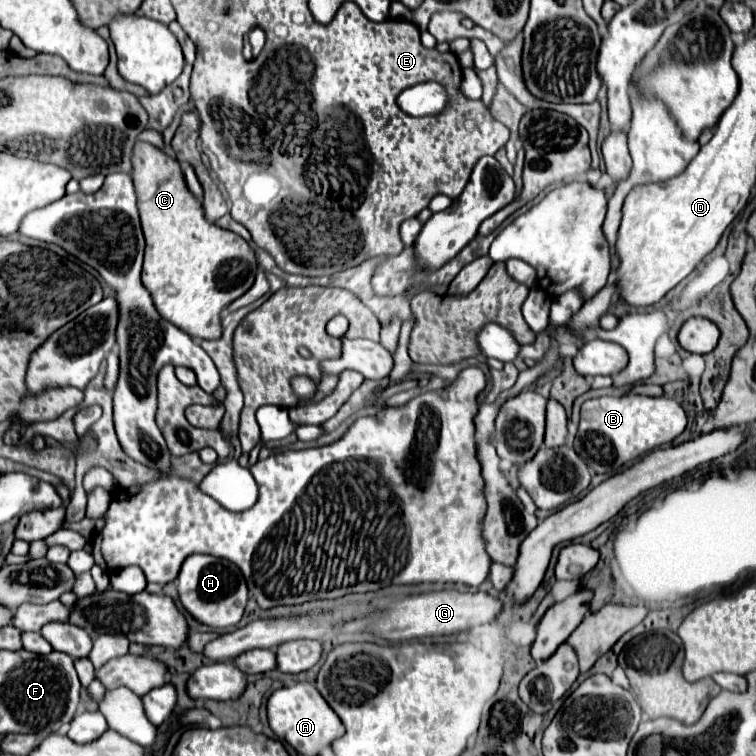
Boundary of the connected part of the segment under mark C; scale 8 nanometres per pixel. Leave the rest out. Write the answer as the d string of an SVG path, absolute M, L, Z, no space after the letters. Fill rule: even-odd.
M136 142L132 156L132 180L138 194L138 208L146 238L146 256L142 268L144 288L152 294L152 300L158 306L156 310L162 318L166 318L192 338L216 340L218 336L222 336L222 308L246 294L254 284L258 272L254 250L242 236L210 224L204 218L204 208L188 190L178 160L164 154L160 148L146 142Z

